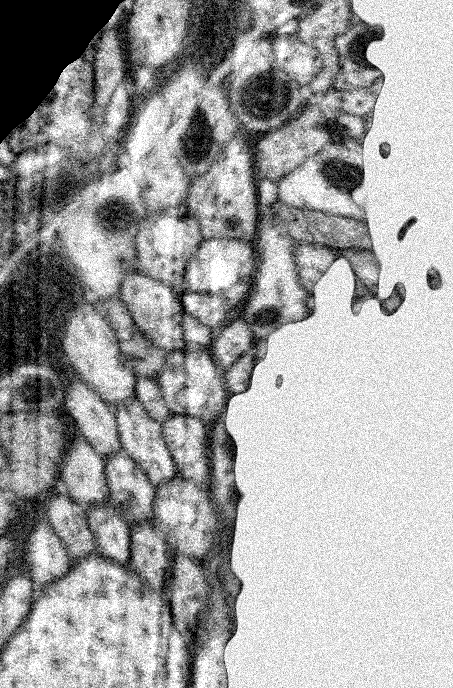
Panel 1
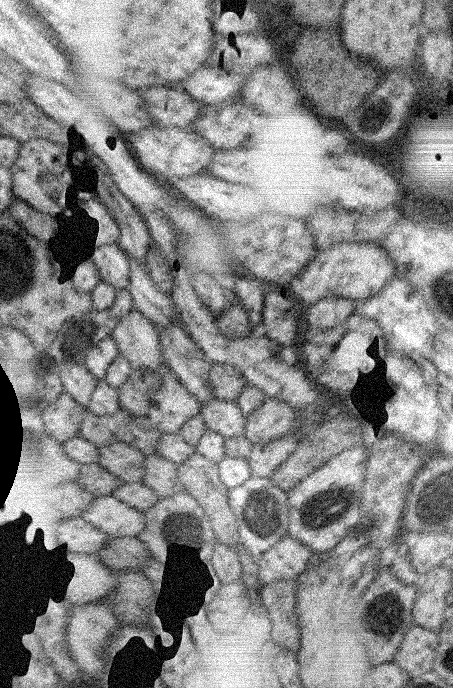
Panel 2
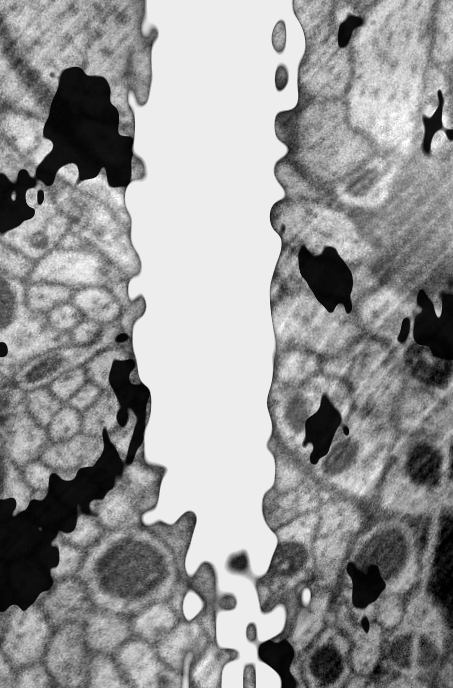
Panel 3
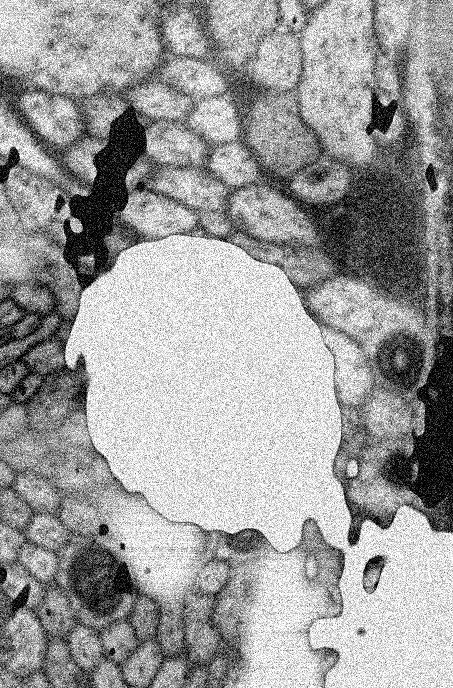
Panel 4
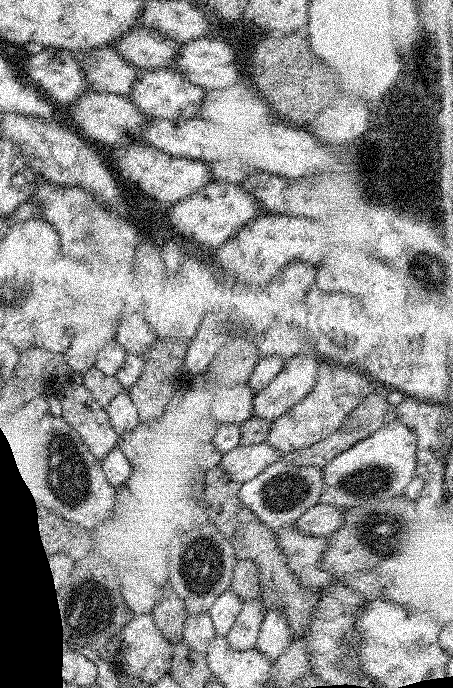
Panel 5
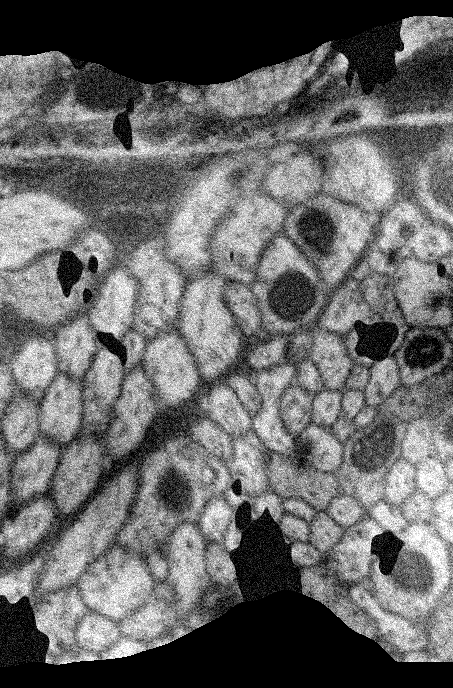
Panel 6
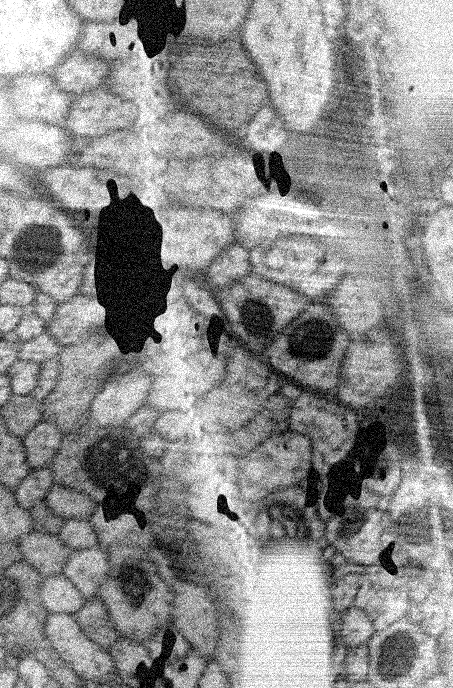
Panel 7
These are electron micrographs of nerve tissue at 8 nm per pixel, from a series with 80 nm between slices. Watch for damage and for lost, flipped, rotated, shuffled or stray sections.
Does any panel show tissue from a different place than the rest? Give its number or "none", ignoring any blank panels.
none

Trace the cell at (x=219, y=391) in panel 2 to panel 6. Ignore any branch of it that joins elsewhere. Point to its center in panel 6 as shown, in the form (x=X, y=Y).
(x=296, y=408)

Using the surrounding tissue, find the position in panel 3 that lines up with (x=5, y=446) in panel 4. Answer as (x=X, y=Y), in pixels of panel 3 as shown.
(x=54, y=452)

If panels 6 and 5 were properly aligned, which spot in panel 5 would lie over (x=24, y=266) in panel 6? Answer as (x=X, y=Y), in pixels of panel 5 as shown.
(x=314, y=58)

